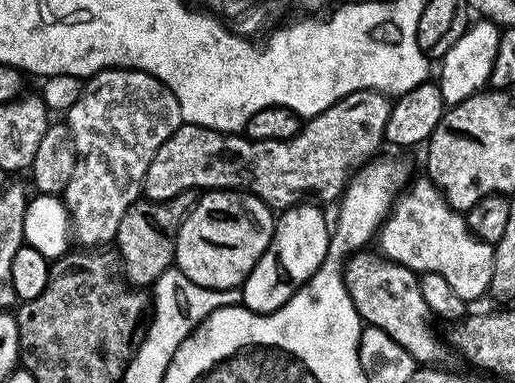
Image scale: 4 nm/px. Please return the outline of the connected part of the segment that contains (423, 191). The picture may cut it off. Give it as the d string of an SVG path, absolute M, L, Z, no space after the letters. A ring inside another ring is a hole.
M413 177L400 191L392 204L391 214L379 229L379 253L391 262L415 270L417 275L437 274L472 304L475 298L488 294L488 285L494 272L494 246L481 242L469 228L465 215L455 210L444 198L444 193L434 185L431 178Z

